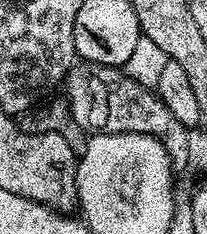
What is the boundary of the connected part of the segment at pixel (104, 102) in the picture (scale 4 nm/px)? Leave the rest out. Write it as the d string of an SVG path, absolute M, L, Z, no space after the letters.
M90 63L72 65L65 78L66 85L65 104L80 130L100 133L140 133L158 137L171 157L172 166L188 164L187 156L191 146L188 126L182 125L176 119L173 111L169 111L169 107L160 99L154 88L137 83L137 79L128 77L122 68Z

